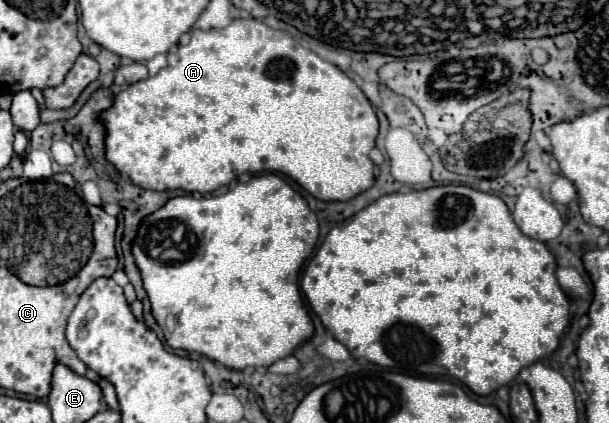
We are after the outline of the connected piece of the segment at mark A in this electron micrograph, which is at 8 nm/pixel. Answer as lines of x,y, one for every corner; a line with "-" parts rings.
249,18
249,20
233,20
227,28
213,28
213,30
197,30
193,28
189,32
189,42
185,46
175,46
167,54
167,68
159,70
155,76
139,80
135,84
129,84
121,92
115,94
115,100
111,108
103,110
99,114
99,120
105,126
105,158
119,170
121,174
127,174
133,184
147,188
147,190
185,190
185,192
215,192
221,186
229,186
239,174
243,172
276,172
289,178
293,178
297,184
301,184
309,194
313,194
319,200
351,200
357,194
371,188
375,182
375,164
369,160
369,150
375,146
379,122
377,116
367,100
367,96
361,92
361,88
335,64
321,60
315,52
299,46
291,36
287,36
281,30
273,30
265,26
261,20

